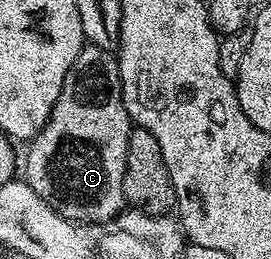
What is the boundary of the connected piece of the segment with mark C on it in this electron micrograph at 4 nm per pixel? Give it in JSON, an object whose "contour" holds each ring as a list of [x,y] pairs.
{"contour":[[[86,44],[85,48],[81,50],[81,54],[75,59],[73,66],[69,68],[69,74],[63,83],[63,91],[59,91],[59,99],[55,103],[47,123],[39,130],[36,137],[28,142],[27,149],[29,149],[29,154],[23,157],[23,180],[29,184],[31,191],[35,191],[35,195],[42,197],[56,213],[63,215],[63,219],[78,221],[80,225],[103,225],[112,222],[112,217],[121,208],[126,208],[127,205],[125,192],[123,191],[123,175],[127,167],[127,143],[129,142],[130,128],[131,122],[127,115],[127,107],[123,103],[123,95],[121,94],[121,76],[119,75],[116,56],[110,50]]]}

